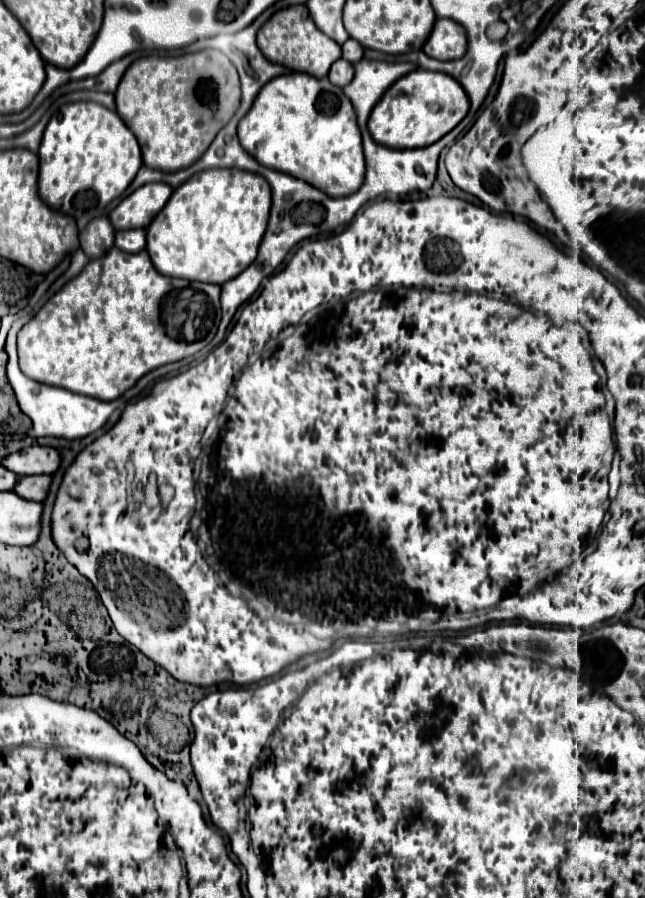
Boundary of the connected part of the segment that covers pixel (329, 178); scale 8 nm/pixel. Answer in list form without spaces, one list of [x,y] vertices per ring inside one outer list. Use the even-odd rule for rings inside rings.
[[[303,73],[275,77],[259,91],[253,107],[239,121],[237,135],[241,147],[249,155],[253,155],[261,165],[297,177],[299,181],[307,181],[309,185],[321,189],[329,197],[351,195],[361,187],[365,175],[365,157],[361,153],[361,133],[357,129],[353,105],[339,87],[329,83],[327,77],[315,79]]]

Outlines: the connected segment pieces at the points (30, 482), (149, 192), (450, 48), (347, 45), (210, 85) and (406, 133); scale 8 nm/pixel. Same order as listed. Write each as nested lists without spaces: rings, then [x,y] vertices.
[[[29,475],[29,477],[19,477],[13,493],[17,493],[19,497],[27,499],[27,501],[43,501],[47,497],[49,491],[49,483],[51,477],[49,475]]]
[[[147,183],[125,197],[115,209],[109,211],[109,221],[119,229],[147,227],[153,217],[165,207],[173,189],[165,183]]]
[[[437,19],[423,51],[439,61],[461,59],[467,51],[467,31],[451,19]]]
[[[347,39],[341,47],[343,47],[343,59],[345,59],[345,61],[357,63],[357,61],[363,59],[363,47],[361,47],[357,41]]]
[[[197,51],[181,57],[141,57],[123,75],[117,93],[117,115],[133,131],[141,145],[141,155],[145,155],[145,165],[157,171],[179,171],[189,167],[205,149],[211,145],[213,137],[229,123],[241,103],[239,75],[233,63],[219,51]]]
[[[415,69],[401,77],[385,97],[373,107],[369,117],[369,133],[373,141],[393,149],[427,147],[447,135],[469,111],[469,97],[465,89],[447,73]]]

